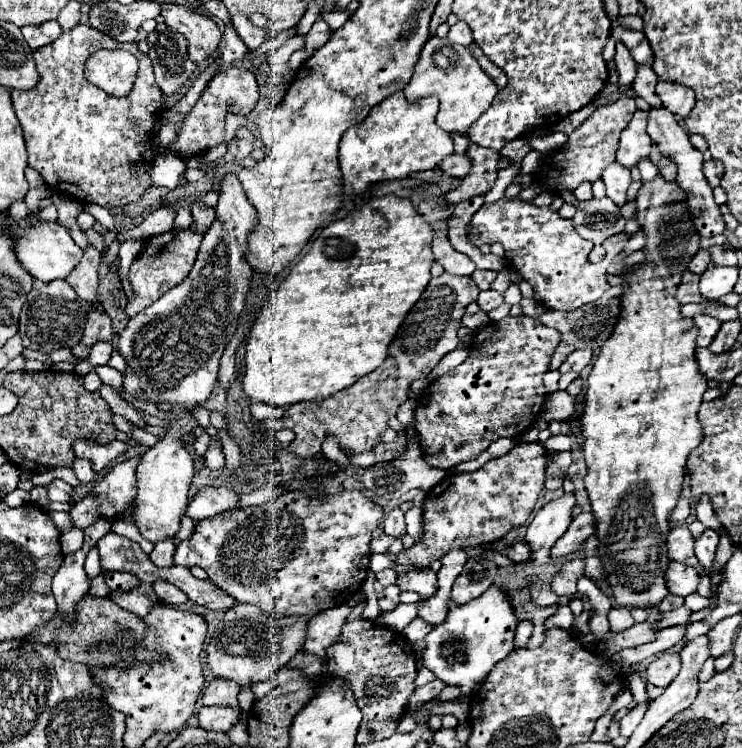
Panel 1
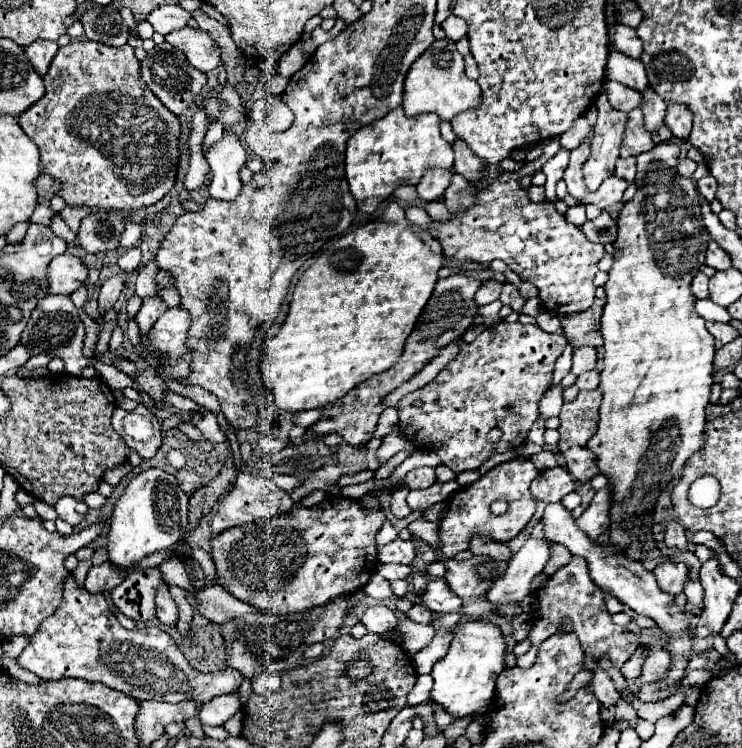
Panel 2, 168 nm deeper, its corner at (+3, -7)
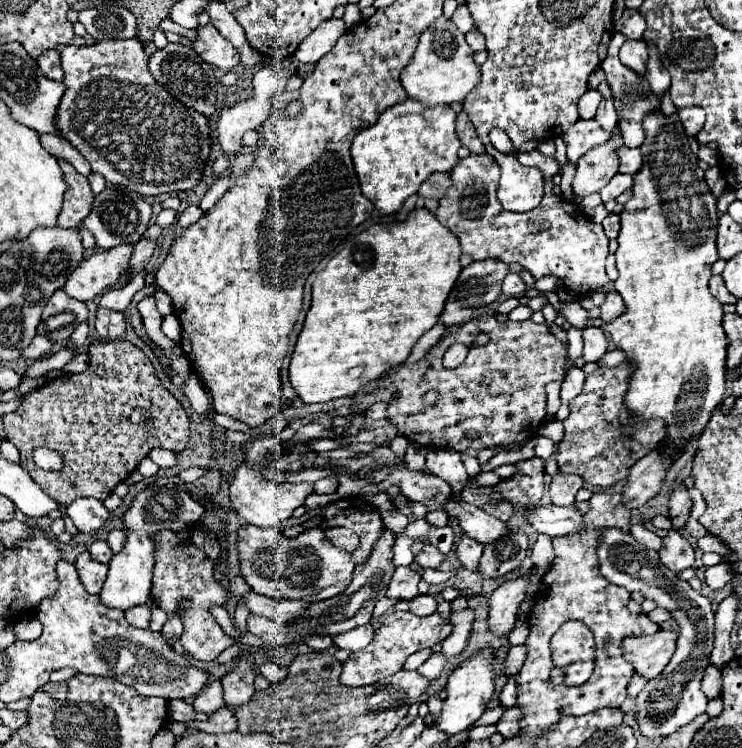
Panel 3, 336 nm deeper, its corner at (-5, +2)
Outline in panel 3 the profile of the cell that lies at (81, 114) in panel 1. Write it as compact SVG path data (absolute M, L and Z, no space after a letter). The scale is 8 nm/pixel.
M138 37L100 41L94 45L66 45L62 51L66 93L58 107L56 125L108 183L126 187L140 195L160 195L192 191L204 173L210 157L208 119L194 109L180 105L166 89L162 89L148 71L148 55Z

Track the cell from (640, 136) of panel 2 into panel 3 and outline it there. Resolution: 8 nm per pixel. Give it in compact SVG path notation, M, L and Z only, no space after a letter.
M614 37L608 45L608 55L606 55L606 61L602 65L604 73L606 73L606 79L610 83L610 89L612 89L612 95L622 103L622 109L618 111L618 127L622 131L622 137L624 137L624 145L626 147L640 147L642 141L644 141L644 129L642 129L642 119L656 111L660 105L658 97L652 93L652 89L648 89L648 81L644 75L636 75L632 69L628 69L626 65L620 63L618 59L618 45L622 45L622 39L620 37Z

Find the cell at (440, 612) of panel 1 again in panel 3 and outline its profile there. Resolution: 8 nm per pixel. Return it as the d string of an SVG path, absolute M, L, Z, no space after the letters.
M418 595L418 597L414 597L410 601L410 609L408 611L414 613L414 615L424 617L424 615L432 615L436 611L436 607L438 607L438 599L436 597L432 597L432 595Z

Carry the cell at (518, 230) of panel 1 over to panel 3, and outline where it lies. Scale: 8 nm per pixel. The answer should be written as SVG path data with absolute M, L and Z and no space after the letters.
M537 150L521 152L517 155L522 165L540 167L546 179L546 195L542 205L530 213L510 213L500 207L498 197L490 197L490 183L498 183L500 167L488 155L468 155L460 159L450 171L452 187L436 211L436 219L446 225L462 245L462 253L474 257L474 261L500 259L506 263L520 263L532 277L540 279L546 275L556 275L574 295L586 295L604 287L610 279L606 275L608 257L608 237L602 225L592 223L578 205L564 201L552 193L552 177L560 171L554 157L546 157Z

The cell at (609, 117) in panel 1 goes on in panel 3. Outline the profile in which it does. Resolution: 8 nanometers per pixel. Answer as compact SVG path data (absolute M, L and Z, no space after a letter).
M614 131L614 137L588 151L576 163L576 177L572 181L574 195L590 195L598 193L616 173L618 173L618 145L622 145L620 131Z

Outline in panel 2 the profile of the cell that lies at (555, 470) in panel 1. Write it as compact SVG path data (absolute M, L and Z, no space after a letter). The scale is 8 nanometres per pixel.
M548 468L544 472L540 472L530 486L530 492L536 500L542 502L560 502L562 496L566 496L568 492L574 490L574 478L562 468Z

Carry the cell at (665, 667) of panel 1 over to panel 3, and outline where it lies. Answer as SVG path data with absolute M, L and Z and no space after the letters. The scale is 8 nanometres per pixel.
M658 631L648 637L626 637L622 643L622 655L632 663L634 671L646 679L658 677L676 649L674 631Z

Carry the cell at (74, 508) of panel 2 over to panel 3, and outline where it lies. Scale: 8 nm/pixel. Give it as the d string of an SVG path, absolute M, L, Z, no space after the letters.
M76 499L66 507L66 513L80 533L98 531L110 517L110 511L98 499Z

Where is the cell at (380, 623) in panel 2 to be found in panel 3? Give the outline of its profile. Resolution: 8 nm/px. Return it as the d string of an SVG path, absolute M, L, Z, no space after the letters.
M370 625L366 627L356 627L348 633L340 633L334 637L334 645L338 649L348 649L348 651L360 651L364 649L374 637L374 629Z

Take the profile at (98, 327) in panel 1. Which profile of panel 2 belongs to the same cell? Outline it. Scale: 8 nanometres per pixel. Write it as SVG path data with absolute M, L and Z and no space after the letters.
M112 276L108 278L102 288L100 288L100 296L98 296L98 306L100 306L100 312L106 314L110 308L114 308L114 302L120 298L124 290L124 276Z

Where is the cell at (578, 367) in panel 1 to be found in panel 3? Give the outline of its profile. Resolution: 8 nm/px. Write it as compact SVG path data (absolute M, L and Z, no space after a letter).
M588 327L584 329L584 359L586 361L598 361L608 349L608 341L602 329Z

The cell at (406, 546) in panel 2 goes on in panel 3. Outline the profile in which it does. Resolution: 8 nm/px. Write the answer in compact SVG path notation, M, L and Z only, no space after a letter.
M426 545L426 547L416 555L416 561L418 561L422 567L438 569L438 567L444 563L444 555L442 555L434 545Z

